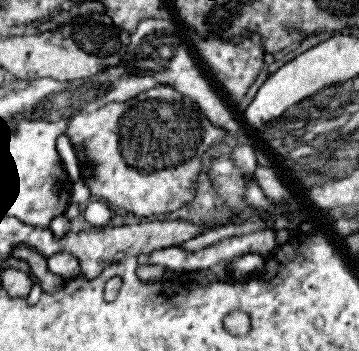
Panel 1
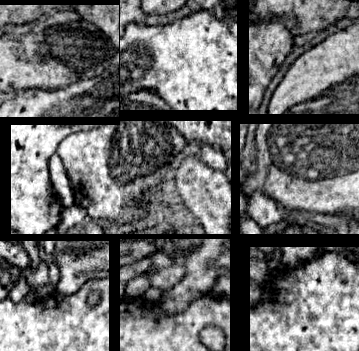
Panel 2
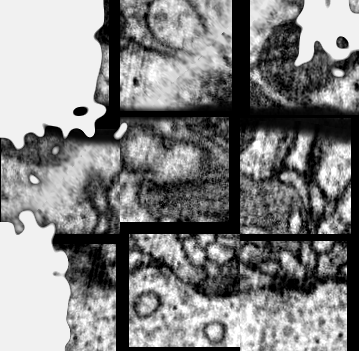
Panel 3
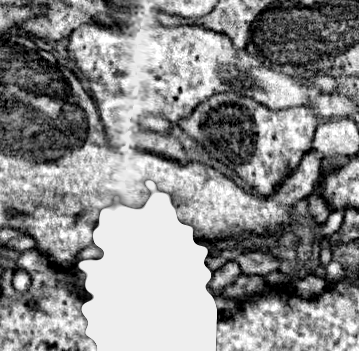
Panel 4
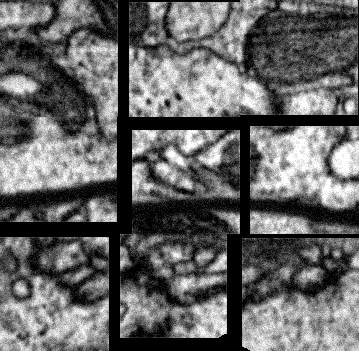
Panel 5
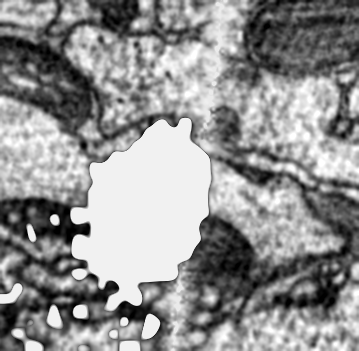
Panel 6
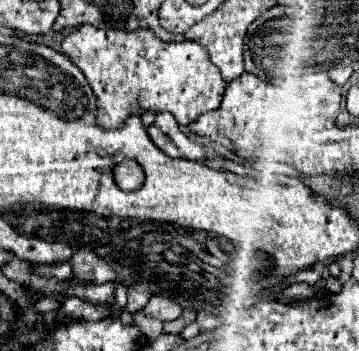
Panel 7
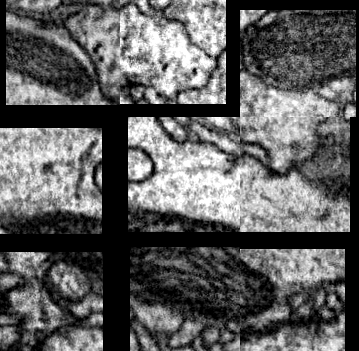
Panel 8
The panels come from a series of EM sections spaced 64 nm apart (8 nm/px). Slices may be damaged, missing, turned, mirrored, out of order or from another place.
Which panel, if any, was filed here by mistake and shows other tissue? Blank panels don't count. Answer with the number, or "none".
none

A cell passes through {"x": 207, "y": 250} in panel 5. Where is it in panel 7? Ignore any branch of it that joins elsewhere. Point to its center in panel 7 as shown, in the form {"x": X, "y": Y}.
{"x": 208, "y": 322}

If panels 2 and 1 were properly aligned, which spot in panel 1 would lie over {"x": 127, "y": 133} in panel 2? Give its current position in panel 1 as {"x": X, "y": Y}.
{"x": 155, "y": 117}

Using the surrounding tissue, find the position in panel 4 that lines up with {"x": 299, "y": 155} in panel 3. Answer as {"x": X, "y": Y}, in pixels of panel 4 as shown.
{"x": 303, "y": 185}

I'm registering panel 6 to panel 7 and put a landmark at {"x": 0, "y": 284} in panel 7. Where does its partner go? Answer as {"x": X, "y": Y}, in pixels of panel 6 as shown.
{"x": 0, "y": 283}

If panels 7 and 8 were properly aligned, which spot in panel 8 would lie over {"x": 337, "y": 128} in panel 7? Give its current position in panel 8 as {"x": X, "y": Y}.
{"x": 326, "y": 133}

